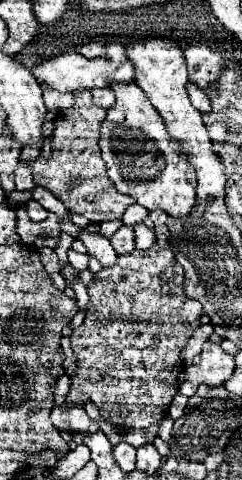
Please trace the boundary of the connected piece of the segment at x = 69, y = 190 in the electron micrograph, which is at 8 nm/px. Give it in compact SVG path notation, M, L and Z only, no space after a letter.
M76 91L74 105L60 111L56 117L56 129L52 135L54 155L50 161L36 159L32 163L34 183L46 187L54 197L58 197L66 209L84 215L90 223L102 223L112 219L122 219L124 211L136 203L116 191L114 183L106 175L106 167L100 157L100 125L106 119L106 109L92 103L90 91Z

